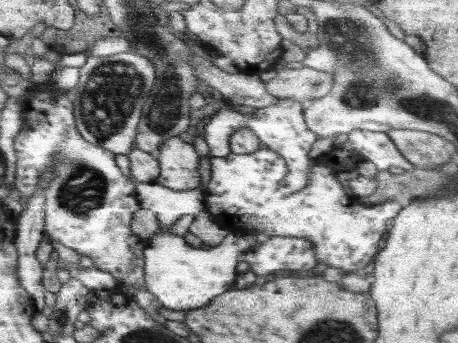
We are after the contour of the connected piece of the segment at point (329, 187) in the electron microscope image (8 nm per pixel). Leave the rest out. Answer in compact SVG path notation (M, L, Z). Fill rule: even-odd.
M352 130L347 137L345 144L351 147L335 147L314 159L311 180L298 192L294 192L294 176L288 176L284 158L266 146L262 145L250 154L231 152L225 157L211 157L204 211L210 213L229 233L250 232L262 238L302 237L314 245L318 262L348 272L362 272L378 254L380 240L389 230L400 206L397 201L376 206L360 204L358 198L347 196L337 173L351 163L364 160L374 162L380 172L411 172L414 164L398 152L387 133Z

